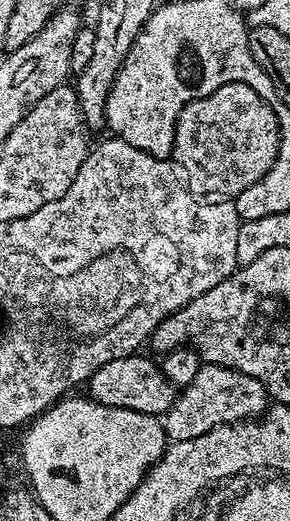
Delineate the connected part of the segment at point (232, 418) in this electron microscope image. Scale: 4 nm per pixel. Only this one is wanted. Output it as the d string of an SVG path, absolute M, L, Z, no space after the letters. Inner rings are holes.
M200 363L193 382L178 389L173 406L169 406L169 410L163 413L163 433L168 441L201 438L201 434L222 424L254 420L262 416L268 407L267 391L261 382L257 382L257 378L249 378L249 374L241 374L220 364Z

